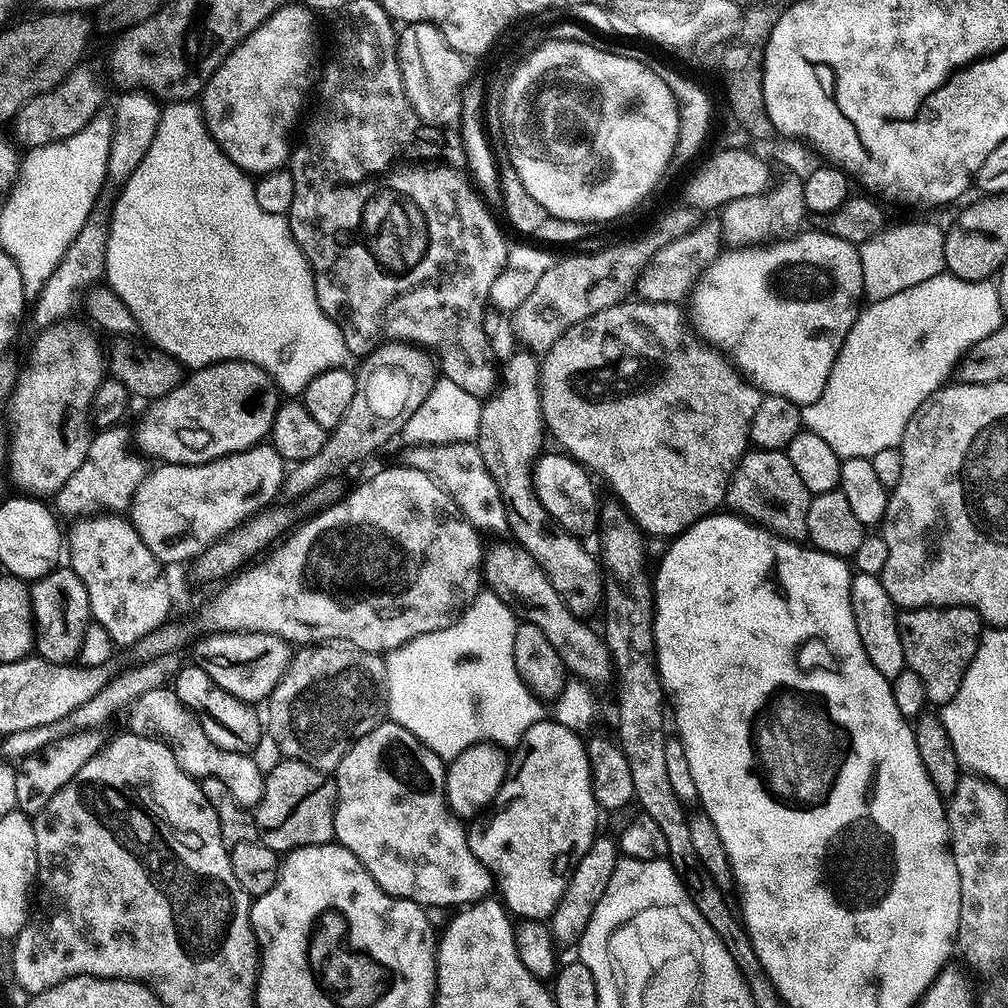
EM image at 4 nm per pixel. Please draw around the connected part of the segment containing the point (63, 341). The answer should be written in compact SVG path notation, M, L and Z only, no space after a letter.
M65 318L49 324L32 344L28 361L23 361L20 377L11 396L6 401L8 407L8 476L13 489L33 498L48 498L60 488L82 466L92 445L94 421L92 419L92 399L98 386L106 378L106 352L100 349L100 340L76 318Z

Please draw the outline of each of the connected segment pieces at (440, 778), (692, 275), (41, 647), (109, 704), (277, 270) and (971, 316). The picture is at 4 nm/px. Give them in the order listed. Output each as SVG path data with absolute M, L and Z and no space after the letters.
M382 722L370 734L358 738L337 766L335 843L341 844L378 882L378 886L399 900L413 900L421 906L442 906L447 910L475 904L493 891L494 877L474 856L465 821L452 811L446 792L446 764L410 730Z
M701 219L700 223L694 226L694 230L690 230L690 234L682 234L682 238L662 246L662 250L658 250L658 254L654 254L654 258L650 258L650 262L644 267L643 275L637 281L636 290L639 297L652 303L673 303L679 301L678 298L683 293L685 295L693 287L697 277L707 269L709 262L720 255L724 243L724 227L721 226L719 219Z
M58 566L40 580L33 580L32 617L36 619L36 647L41 660L55 664L71 664L79 657L82 650L82 638L86 634L92 611L82 586L82 578L72 572L71 567Z
M176 654L159 656L154 660L147 660L132 666L136 668L128 669L127 667L125 670L121 670L106 687L98 690L98 694L94 694L94 698L90 698L90 702L78 706L78 710L71 712L65 720L59 720L46 726L34 726L30 730L18 730L6 736L4 743L6 743L7 754L16 756L15 758L23 758L35 752L41 752L43 748L50 742L57 740L58 737L67 736L73 730L87 729L89 726L95 725L92 724L95 720L106 719L119 704L131 705L133 701L142 694L146 694L155 688L165 687L182 667L182 661L180 661L178 657L179 655Z
M177 101L165 105L161 109L158 130L154 134L154 142L146 157L139 163L138 170L128 179L127 183L119 189L120 197L116 205L111 205L110 238L106 246L106 262L104 263L104 276L109 287L125 302L135 319L137 329L151 341L153 349L159 349L172 355L185 369L195 370L217 364L223 360L245 360L261 368L267 374L277 389L284 394L303 393L304 387L318 374L331 368L343 368L350 360L350 353L346 342L342 338L342 330L318 306L318 294L312 267L302 254L298 242L294 242L294 234L288 225L287 216L269 214L258 206L258 198L254 198L256 189L253 177L238 167L214 142L208 132L204 121L201 105L196 102Z
M947 270L938 273L934 278L926 278L926 282L918 282L918 286L910 286L910 290L901 290L891 298L871 301L867 306L861 307L859 314L856 315L854 326L850 326L850 334L846 334L846 342L842 342L842 346L838 350L838 358L834 358L834 366L830 370L830 378L826 382L822 394L813 404L801 407L801 425L807 431L818 434L818 438L824 439L828 445L834 446L834 454L838 454L842 458L850 456L871 458L874 454L878 454L878 450L897 447L910 418L918 410L918 406L922 406L922 402L926 402L926 398L933 396L939 388L945 387L946 379L944 380L944 378L953 373L957 361L966 350L970 350L970 346L974 346L974 342L982 342L982 338L986 338L986 334L994 334L994 330L998 330L1005 320L1006 314L998 302L998 290L991 279L963 280L953 276Z

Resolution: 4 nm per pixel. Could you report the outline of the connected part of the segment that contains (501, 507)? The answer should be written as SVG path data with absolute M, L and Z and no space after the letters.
M475 443L466 444L413 444L403 449L403 463L414 470L422 470L433 480L436 485L456 503L458 510L477 530L492 530L494 532L504 532L508 527L506 518L506 506L502 502L502 494L498 494L498 482L490 478L490 470L486 470L486 462L482 462L482 454L477 450Z

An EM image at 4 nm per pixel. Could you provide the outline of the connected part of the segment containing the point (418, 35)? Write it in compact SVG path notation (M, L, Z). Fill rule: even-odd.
M419 23L399 29L396 57L402 76L404 97L421 122L441 130L447 129L447 124L459 125L460 91L470 78L469 61L465 56L454 50L435 26Z

